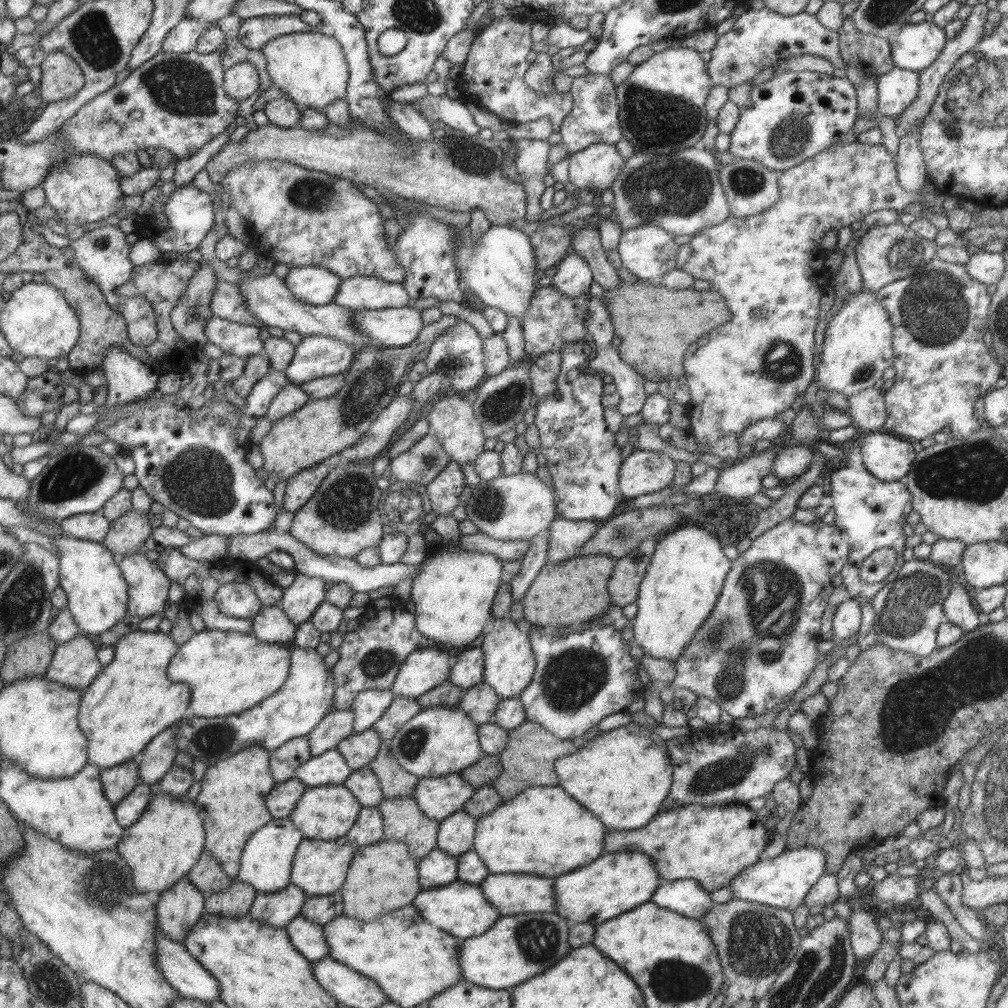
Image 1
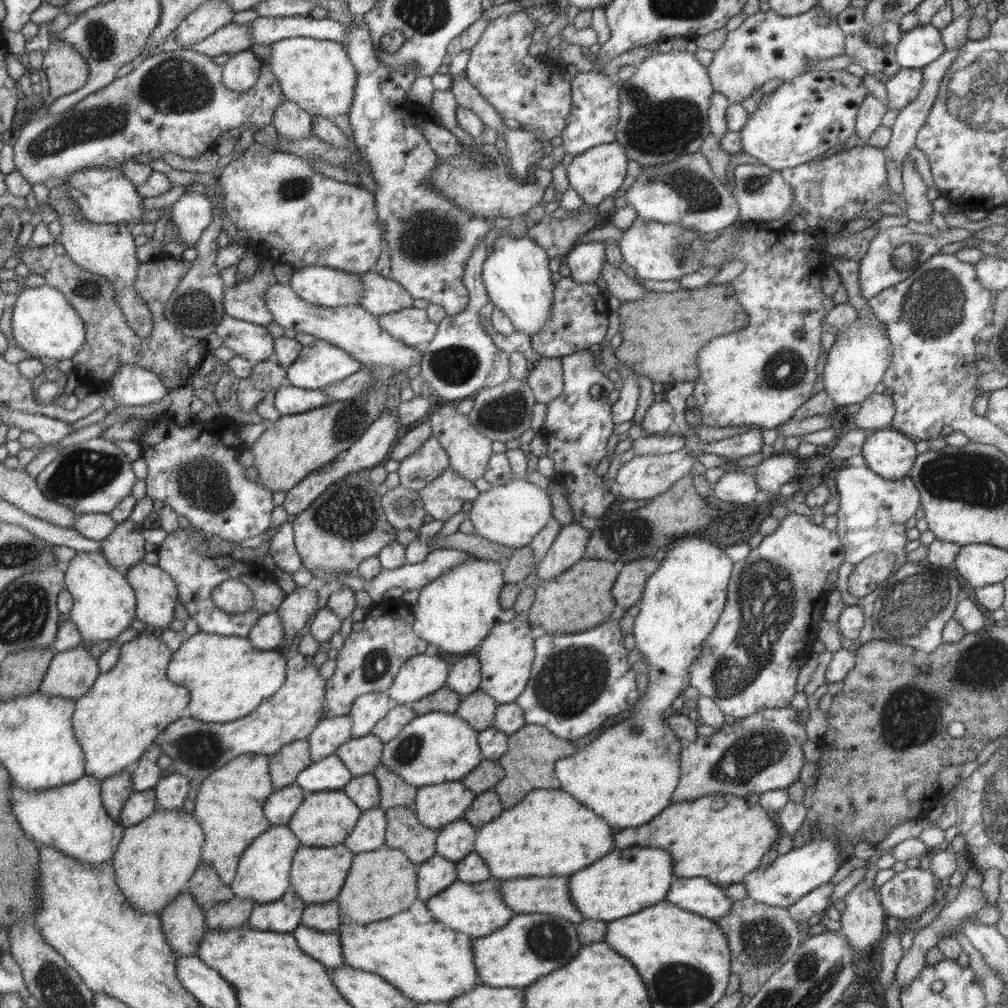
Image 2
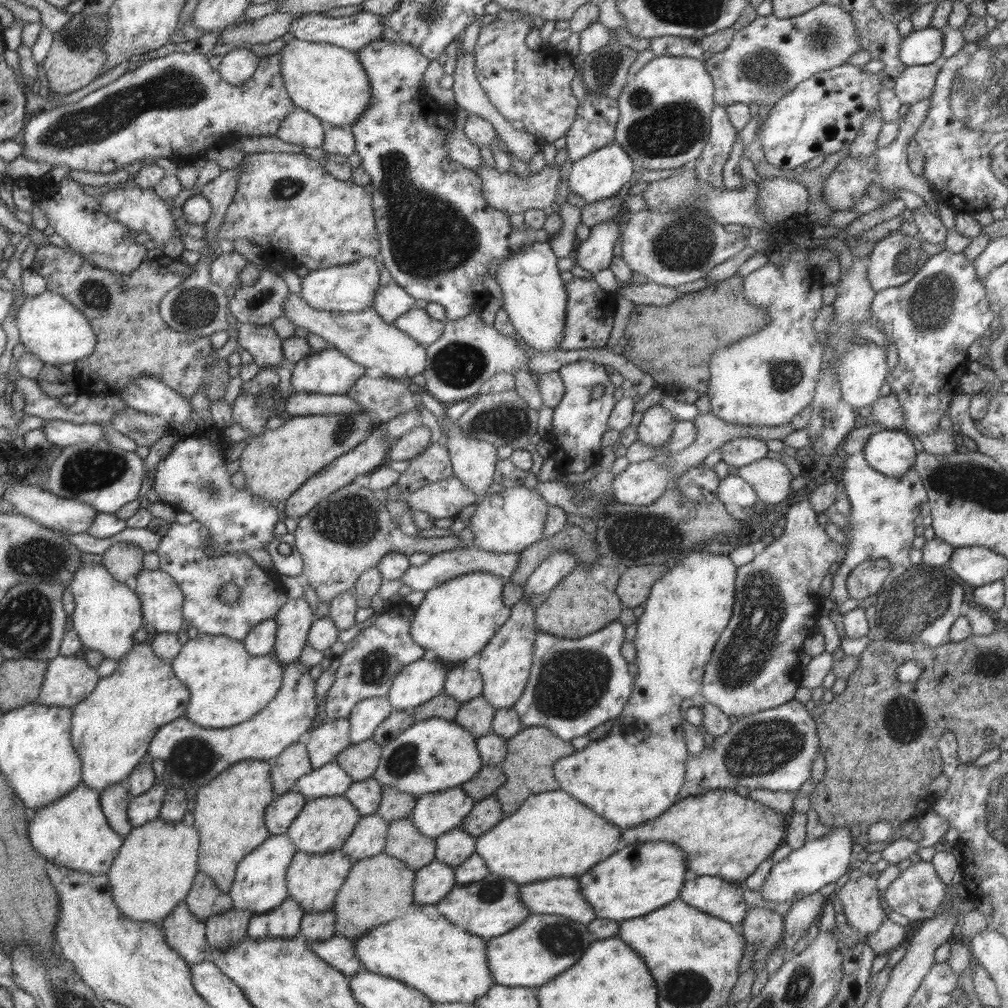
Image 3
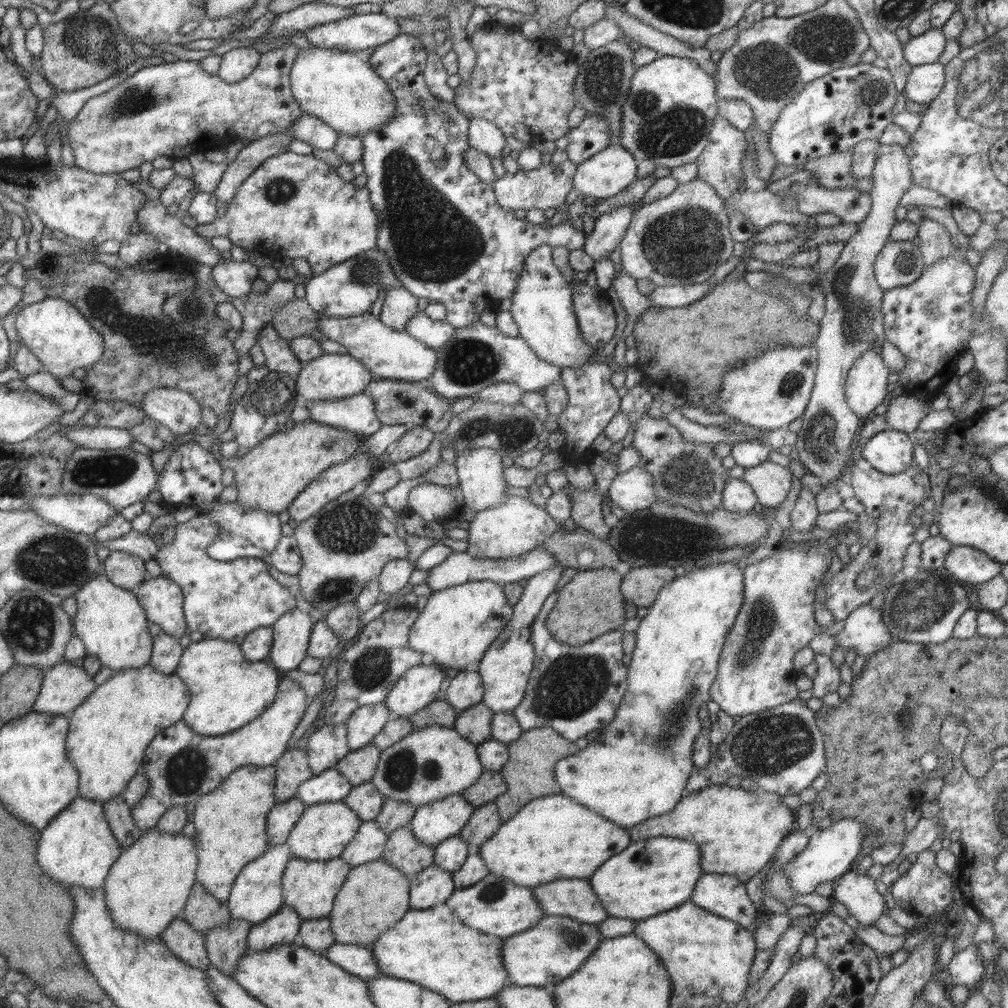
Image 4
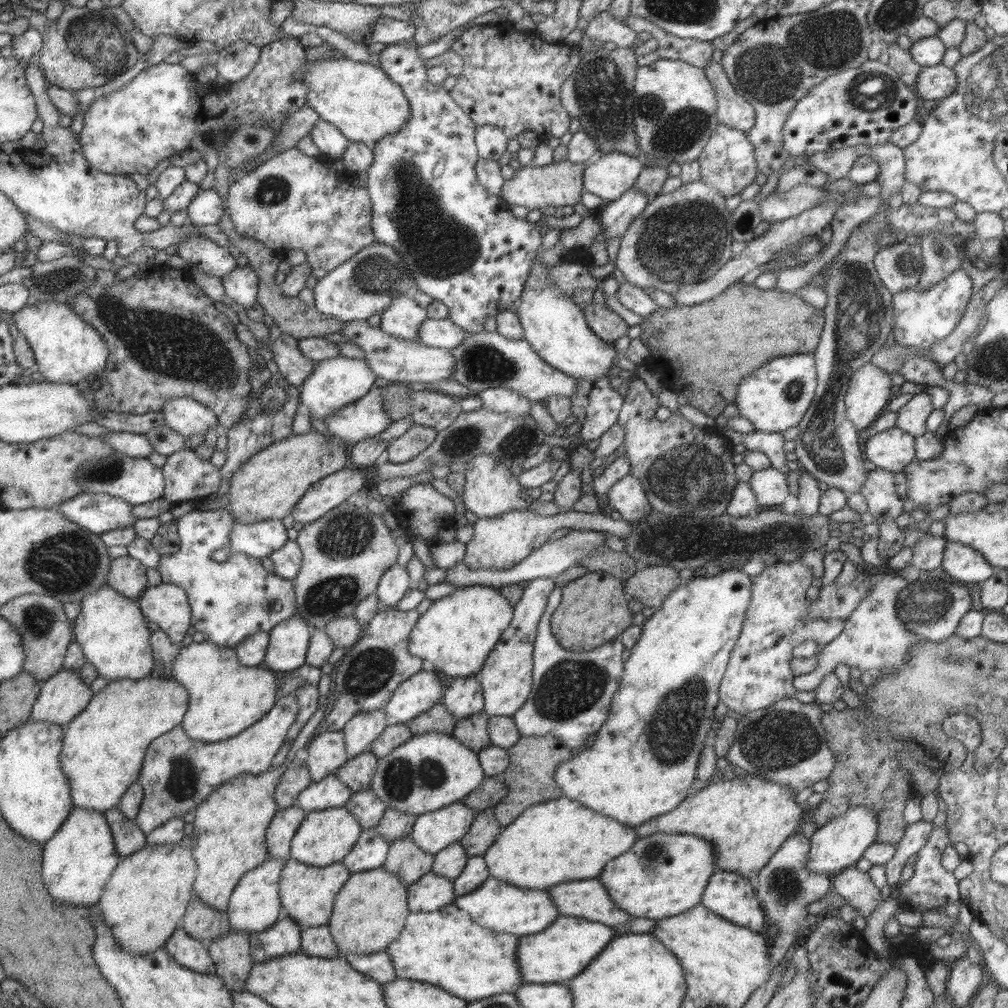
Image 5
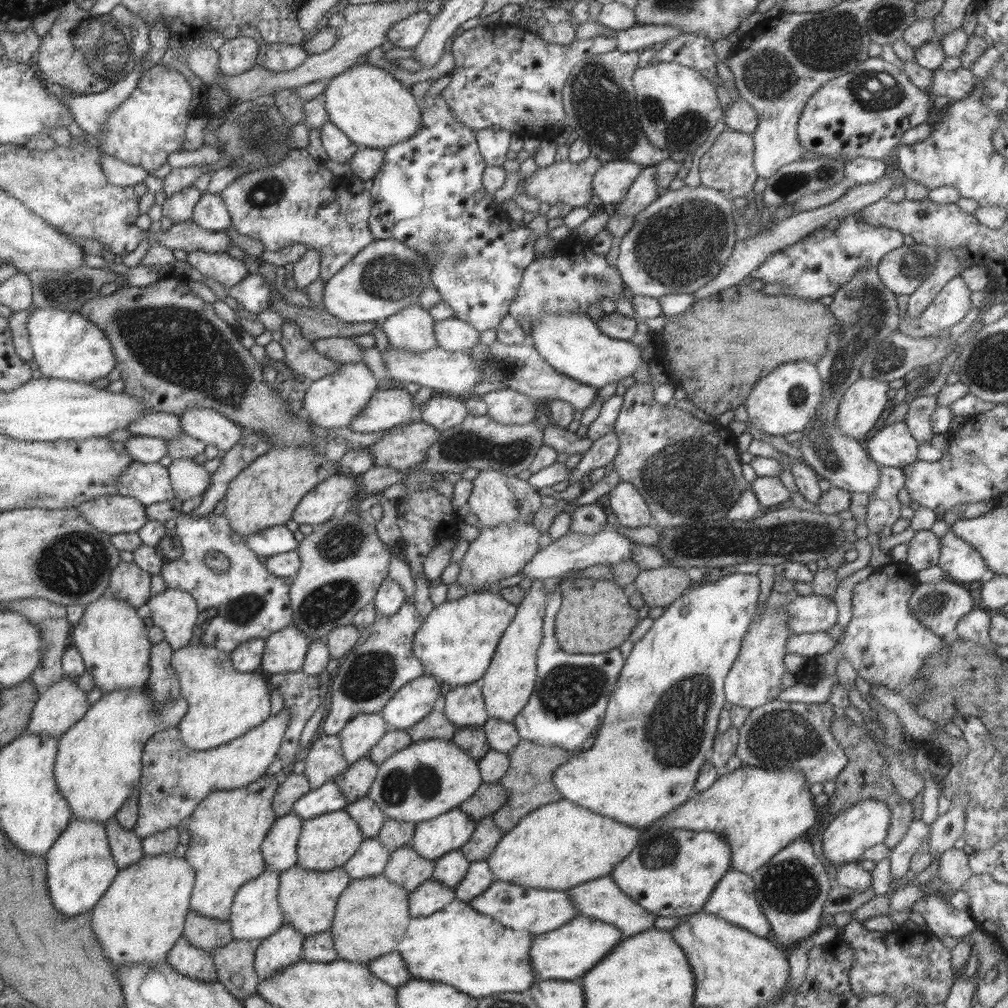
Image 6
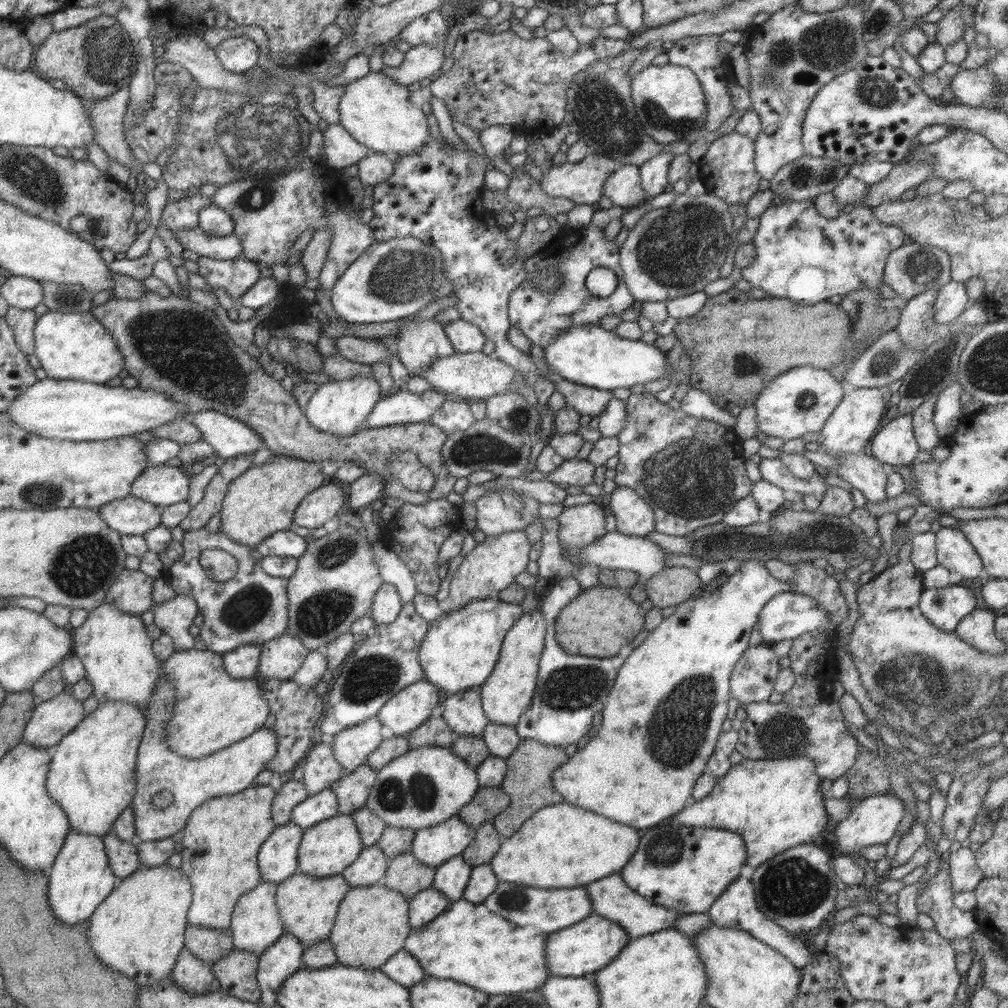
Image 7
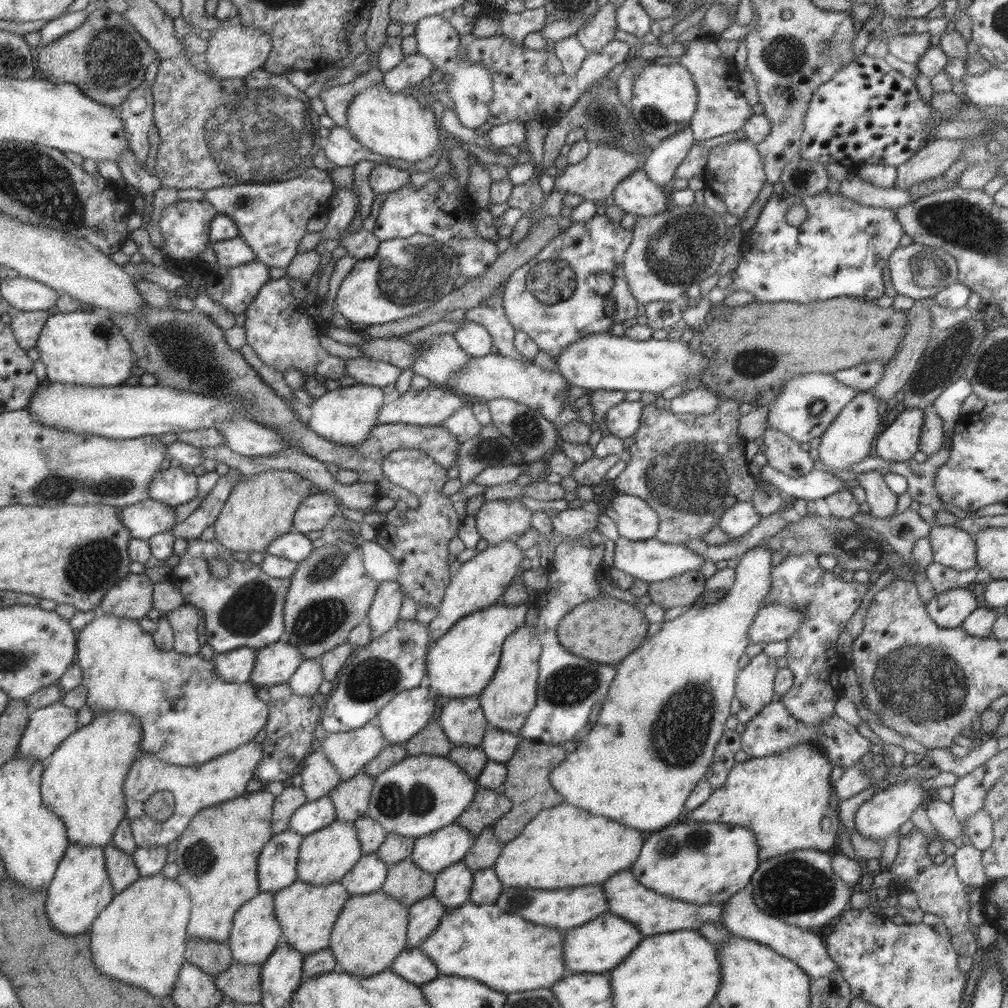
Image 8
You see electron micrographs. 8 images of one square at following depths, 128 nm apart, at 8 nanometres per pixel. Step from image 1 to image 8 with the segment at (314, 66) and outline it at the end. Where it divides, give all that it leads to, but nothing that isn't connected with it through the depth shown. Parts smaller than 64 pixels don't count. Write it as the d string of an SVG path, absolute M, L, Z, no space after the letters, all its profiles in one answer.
M381 83L367 86L365 90L352 98L346 113L346 122L346 128L366 150L384 157L401 159L406 163L425 160L435 153L440 144L439 132L435 126L435 114L427 103L415 100L408 92L390 94L390 91L387 91Z

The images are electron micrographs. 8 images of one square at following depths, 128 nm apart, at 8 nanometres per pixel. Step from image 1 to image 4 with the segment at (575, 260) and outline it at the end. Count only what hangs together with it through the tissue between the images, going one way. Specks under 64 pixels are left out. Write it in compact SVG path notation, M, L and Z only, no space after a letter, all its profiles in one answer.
M636 205L617 207L594 220L590 237L585 238L582 249L595 262L595 259L609 257L630 224Z

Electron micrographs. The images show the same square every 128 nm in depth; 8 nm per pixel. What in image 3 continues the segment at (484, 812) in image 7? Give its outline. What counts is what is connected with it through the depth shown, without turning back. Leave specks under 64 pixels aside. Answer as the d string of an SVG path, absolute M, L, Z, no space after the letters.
M482 764L479 772L461 784L461 788L474 802L493 795L499 786L503 786L506 776L499 766Z

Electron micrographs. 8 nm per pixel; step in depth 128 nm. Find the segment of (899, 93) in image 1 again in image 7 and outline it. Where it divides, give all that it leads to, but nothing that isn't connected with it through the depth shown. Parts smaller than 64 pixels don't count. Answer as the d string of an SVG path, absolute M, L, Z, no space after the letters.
M985 65L976 69L959 68L952 82L945 88L949 88L955 95L955 105L988 107L990 101L991 108L998 109L996 95L999 89L996 88L996 79Z

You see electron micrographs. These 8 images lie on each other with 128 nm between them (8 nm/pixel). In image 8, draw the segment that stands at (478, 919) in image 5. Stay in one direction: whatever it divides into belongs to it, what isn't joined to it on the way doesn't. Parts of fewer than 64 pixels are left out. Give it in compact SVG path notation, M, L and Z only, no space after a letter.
M587 885L569 890L541 890L525 888L521 886L503 886L501 894L497 896L495 905L507 914L521 914L525 920L555 928L573 928L581 926L589 920L599 916L601 912L607 912L607 899L601 889L601 885Z

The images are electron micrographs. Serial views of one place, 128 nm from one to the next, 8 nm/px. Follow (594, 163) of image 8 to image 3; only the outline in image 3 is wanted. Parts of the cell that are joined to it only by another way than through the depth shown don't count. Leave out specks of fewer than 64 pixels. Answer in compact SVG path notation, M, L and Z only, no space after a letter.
M483 162L479 169L471 171L479 176L481 193L485 197L487 205L491 205L495 210L511 215L524 213L526 210L530 210L530 208L543 211L543 208L551 206L551 203L555 201L557 186L561 182L561 170L559 168L556 164L546 164L543 169L531 172L525 178L511 174L510 172L499 172L496 168L485 167Z

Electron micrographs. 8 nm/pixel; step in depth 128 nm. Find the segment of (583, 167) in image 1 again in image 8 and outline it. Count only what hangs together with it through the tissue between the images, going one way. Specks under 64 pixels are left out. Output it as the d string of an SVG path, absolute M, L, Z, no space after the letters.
M643 169L633 170L613 188L613 204L621 208L623 213L636 217L655 217L672 206L667 190L649 180Z

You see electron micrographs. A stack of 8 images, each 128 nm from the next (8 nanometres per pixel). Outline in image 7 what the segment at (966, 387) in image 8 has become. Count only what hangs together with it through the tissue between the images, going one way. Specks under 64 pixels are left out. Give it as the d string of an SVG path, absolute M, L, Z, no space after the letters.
M957 381L946 386L938 395L934 404L932 421L939 438L953 434L962 417L959 395L964 392Z

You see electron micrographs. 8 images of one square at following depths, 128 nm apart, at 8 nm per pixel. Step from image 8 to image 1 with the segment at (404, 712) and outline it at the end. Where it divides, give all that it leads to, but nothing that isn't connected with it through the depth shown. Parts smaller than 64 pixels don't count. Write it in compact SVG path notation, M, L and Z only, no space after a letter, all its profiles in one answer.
M439 648L413 650L403 660L390 692L399 697L417 699L436 688L450 675L447 653Z

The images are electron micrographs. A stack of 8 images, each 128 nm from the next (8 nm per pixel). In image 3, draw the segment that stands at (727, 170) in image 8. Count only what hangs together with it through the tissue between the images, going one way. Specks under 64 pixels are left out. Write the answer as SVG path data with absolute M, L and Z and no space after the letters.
M717 104L711 112L709 123L708 142L692 166L695 168L697 180L723 189L721 169L729 158L737 132L730 124L724 108Z

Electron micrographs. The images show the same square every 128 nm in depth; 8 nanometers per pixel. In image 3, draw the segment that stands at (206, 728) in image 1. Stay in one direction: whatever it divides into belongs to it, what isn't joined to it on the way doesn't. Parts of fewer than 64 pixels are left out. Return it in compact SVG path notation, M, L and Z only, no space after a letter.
M298 661L284 665L283 678L277 695L263 710L259 710L241 724L229 728L203 728L193 724L187 717L181 716L160 726L153 735L146 753L151 758L160 758L161 762L164 762L164 773L149 790L129 797L126 813L131 826L141 826L158 818L165 790L169 790L169 786L173 786L175 790L183 790L185 798L193 802L193 794L197 794L200 786L211 782L227 766L245 758L268 761L274 759L289 744L297 743L299 736L311 726L312 718L318 714L315 681L309 676L309 671L309 666L303 666Z

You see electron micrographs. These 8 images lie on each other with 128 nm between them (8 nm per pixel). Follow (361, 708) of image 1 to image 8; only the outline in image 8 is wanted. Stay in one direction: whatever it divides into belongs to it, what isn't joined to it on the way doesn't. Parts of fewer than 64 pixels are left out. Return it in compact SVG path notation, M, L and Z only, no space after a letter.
M372 721L347 732L328 733L319 749L335 768L340 780L349 780L381 752L381 748L385 747L383 738Z

